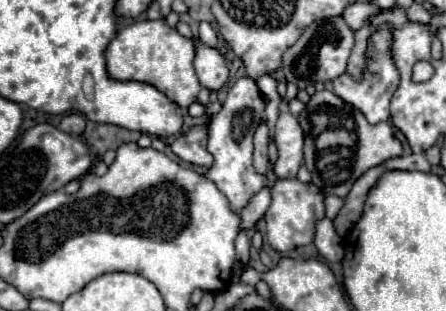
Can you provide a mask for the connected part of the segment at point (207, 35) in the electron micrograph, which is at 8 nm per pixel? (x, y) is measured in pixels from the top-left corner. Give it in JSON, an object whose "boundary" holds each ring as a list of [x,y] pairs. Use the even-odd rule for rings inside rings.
{"boundary":[[[201,23],[201,27],[199,27],[199,39],[201,39],[207,47],[217,49],[217,33],[213,31],[213,27],[211,27],[209,23]]]}

